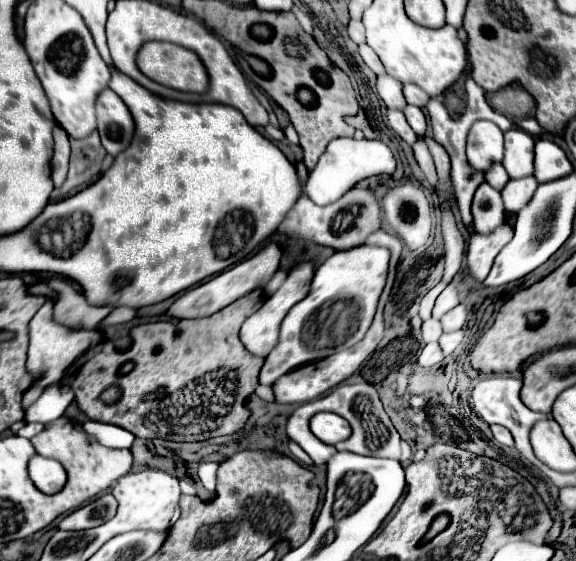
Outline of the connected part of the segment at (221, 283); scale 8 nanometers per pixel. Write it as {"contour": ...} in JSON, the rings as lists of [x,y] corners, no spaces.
{"contour":[[[269,242],[263,250],[259,250],[255,256],[251,256],[249,260],[245,260],[245,262],[239,262],[237,266],[233,266],[233,268],[229,268],[229,270],[225,270],[225,272],[221,272],[221,274],[217,274],[215,278],[211,278],[209,282],[205,282],[205,284],[199,284],[199,286],[195,286],[195,288],[189,288],[187,292],[183,292],[181,294],[181,298],[177,298],[175,302],[173,302],[173,306],[169,308],[169,316],[175,316],[175,318],[205,318],[205,316],[211,316],[211,314],[215,314],[215,312],[219,312],[221,308],[225,308],[225,306],[229,306],[231,302],[235,302],[237,298],[241,298],[241,296],[245,296],[245,294],[249,294],[251,290],[255,290],[255,288],[265,288],[265,284],[273,278],[273,274],[277,272],[277,268],[279,268],[279,262],[281,262],[281,248],[279,248],[279,244],[275,244],[275,242]]]}

